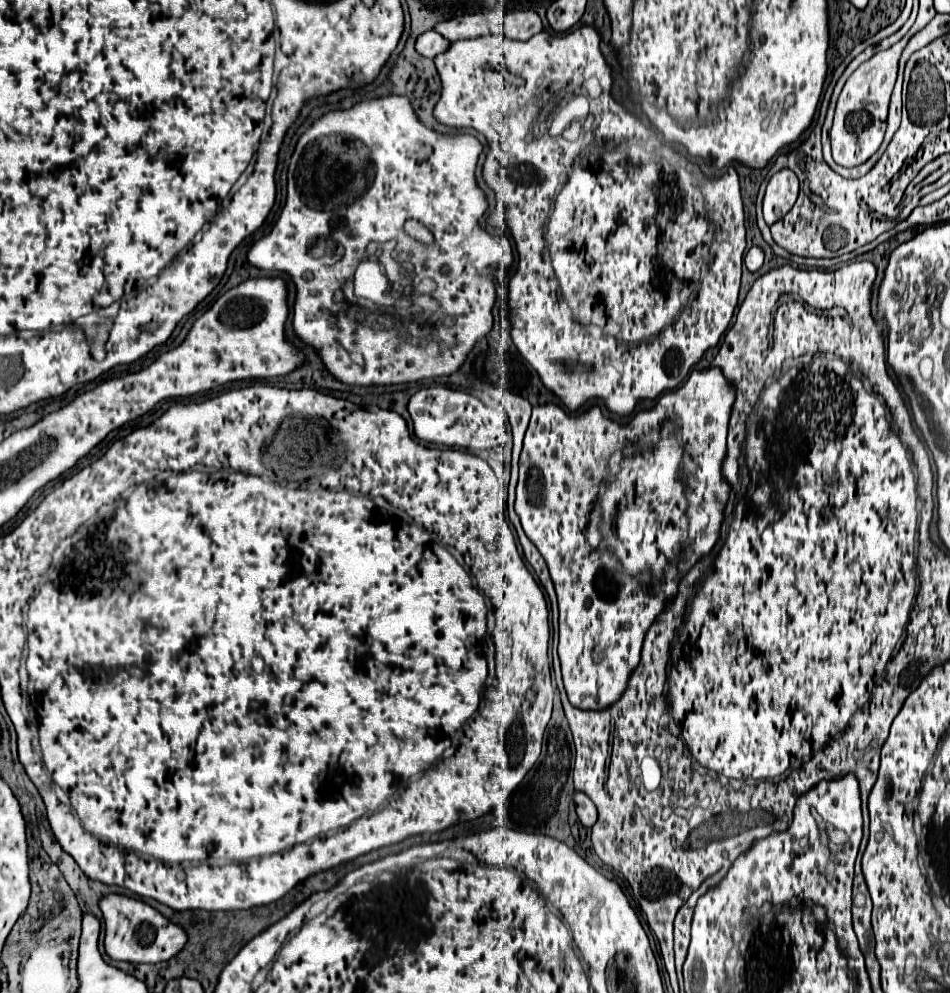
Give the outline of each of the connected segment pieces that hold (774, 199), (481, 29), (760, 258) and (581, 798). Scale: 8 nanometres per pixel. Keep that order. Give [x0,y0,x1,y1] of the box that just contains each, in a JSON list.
[[764,170,798,226],[434,10,502,42],[744,246,764,272],[574,792,598,828]]

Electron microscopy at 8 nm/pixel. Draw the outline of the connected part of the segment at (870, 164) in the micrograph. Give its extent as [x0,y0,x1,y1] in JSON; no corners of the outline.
[826,152,880,178]

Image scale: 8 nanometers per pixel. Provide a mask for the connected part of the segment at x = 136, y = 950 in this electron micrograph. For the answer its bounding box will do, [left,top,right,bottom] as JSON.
[100,894,186,964]

